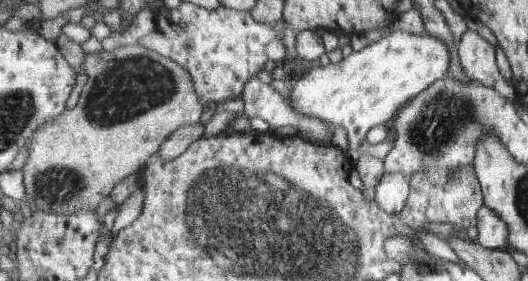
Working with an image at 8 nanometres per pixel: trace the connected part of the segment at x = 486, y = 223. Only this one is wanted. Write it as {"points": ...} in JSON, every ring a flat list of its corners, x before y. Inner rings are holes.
{"points":[[482,206,477,214,478,238,475,242,484,248,501,250,508,240,508,226,500,214,488,206]]}

